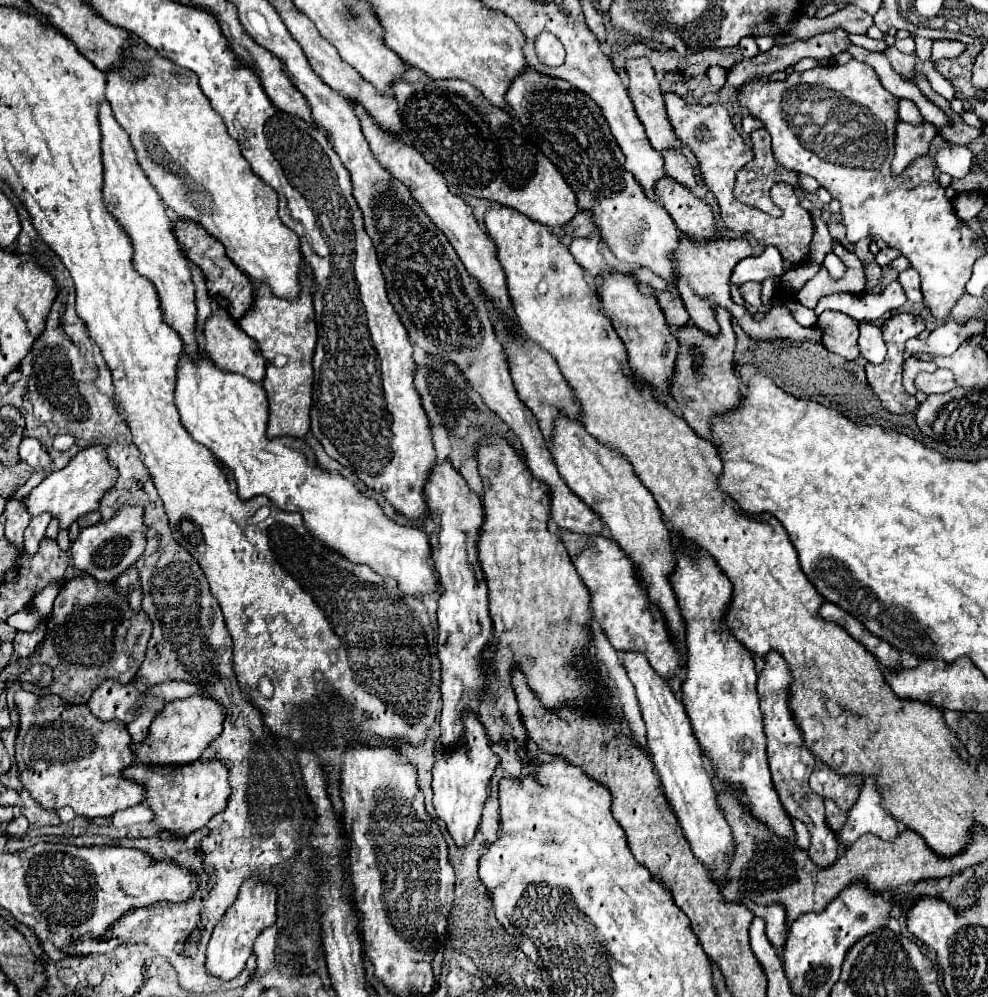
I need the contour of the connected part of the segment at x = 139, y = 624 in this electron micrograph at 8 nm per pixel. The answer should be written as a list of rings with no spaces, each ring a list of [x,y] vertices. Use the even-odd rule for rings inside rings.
[[[81,572],[71,578],[57,596],[47,620],[45,638],[33,656],[39,656],[39,662],[51,666],[51,692],[73,704],[85,704],[105,678],[115,678],[119,682],[133,680],[143,664],[149,638],[149,616],[143,610],[133,612],[129,600],[117,592],[115,582],[97,582],[91,574]]]

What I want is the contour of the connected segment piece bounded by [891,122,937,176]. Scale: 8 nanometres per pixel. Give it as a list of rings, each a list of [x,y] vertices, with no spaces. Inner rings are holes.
[[[899,122],[897,134],[895,134],[895,158],[891,162],[893,176],[899,176],[915,158],[925,156],[929,152],[929,144],[935,134],[937,134],[937,128],[929,122],[921,126]]]

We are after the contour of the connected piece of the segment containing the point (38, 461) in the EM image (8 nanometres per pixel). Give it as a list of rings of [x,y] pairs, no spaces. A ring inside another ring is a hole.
[[[25,438],[19,446],[21,460],[33,468],[47,468],[51,464],[51,454],[43,450],[43,444],[37,438]]]

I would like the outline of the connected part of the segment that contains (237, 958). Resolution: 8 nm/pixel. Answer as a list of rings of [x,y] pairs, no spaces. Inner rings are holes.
[[[249,878],[241,884],[235,902],[227,908],[225,916],[217,922],[209,946],[207,946],[207,970],[223,980],[233,980],[243,968],[253,952],[255,938],[275,924],[277,920],[277,888],[271,882],[259,878]]]

